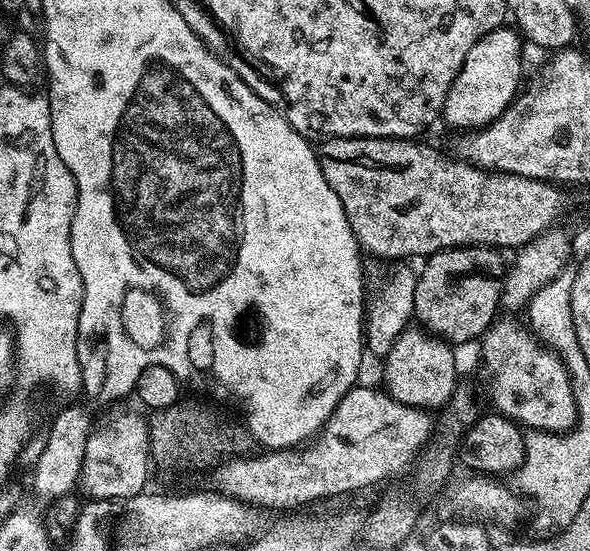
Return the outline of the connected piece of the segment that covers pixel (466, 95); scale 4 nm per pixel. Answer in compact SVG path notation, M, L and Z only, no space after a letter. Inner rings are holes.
M514 28L490 29L465 55L461 71L453 79L445 95L442 120L448 121L455 129L478 131L492 125L520 92L519 80L523 77L524 42Z

